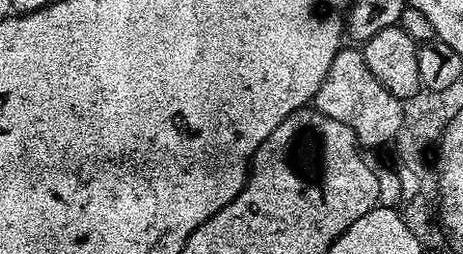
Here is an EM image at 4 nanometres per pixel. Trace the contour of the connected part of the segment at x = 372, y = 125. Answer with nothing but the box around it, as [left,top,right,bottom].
[314,47,404,146]

